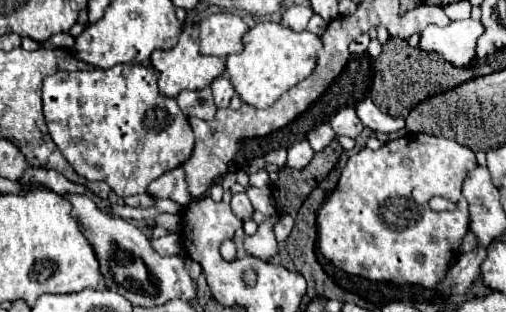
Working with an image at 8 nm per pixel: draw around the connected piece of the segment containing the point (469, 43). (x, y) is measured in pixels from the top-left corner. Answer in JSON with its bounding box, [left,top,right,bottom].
[419,19,483,67]

